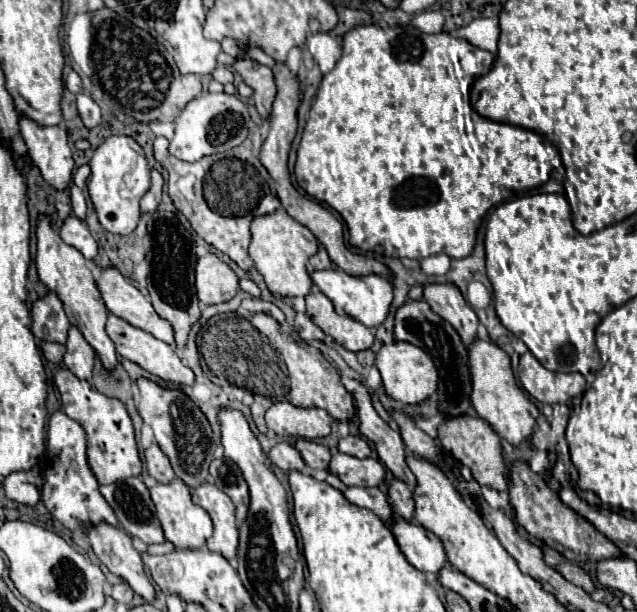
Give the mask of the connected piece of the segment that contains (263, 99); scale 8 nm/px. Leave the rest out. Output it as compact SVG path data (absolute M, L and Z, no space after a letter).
M253 58L235 60L233 68L235 68L235 72L239 72L239 76L243 78L243 82L253 88L255 106L257 106L261 118L267 118L271 114L271 104L273 104L275 94L277 94L275 78L273 78L271 68L259 64Z

